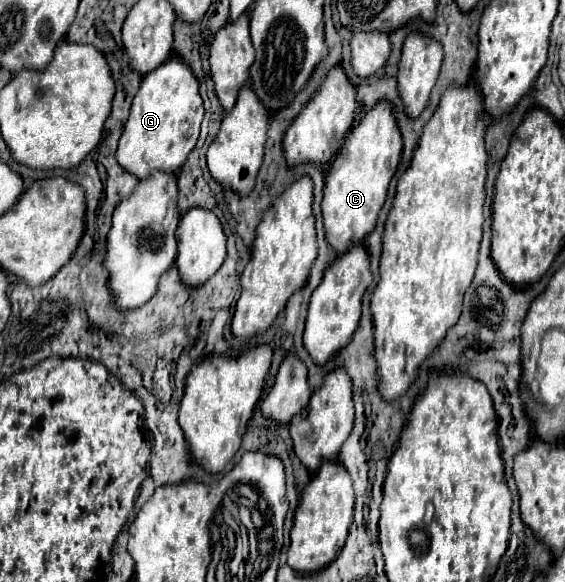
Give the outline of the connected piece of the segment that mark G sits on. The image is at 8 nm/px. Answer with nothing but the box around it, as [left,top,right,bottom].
[116,57,204,179]

